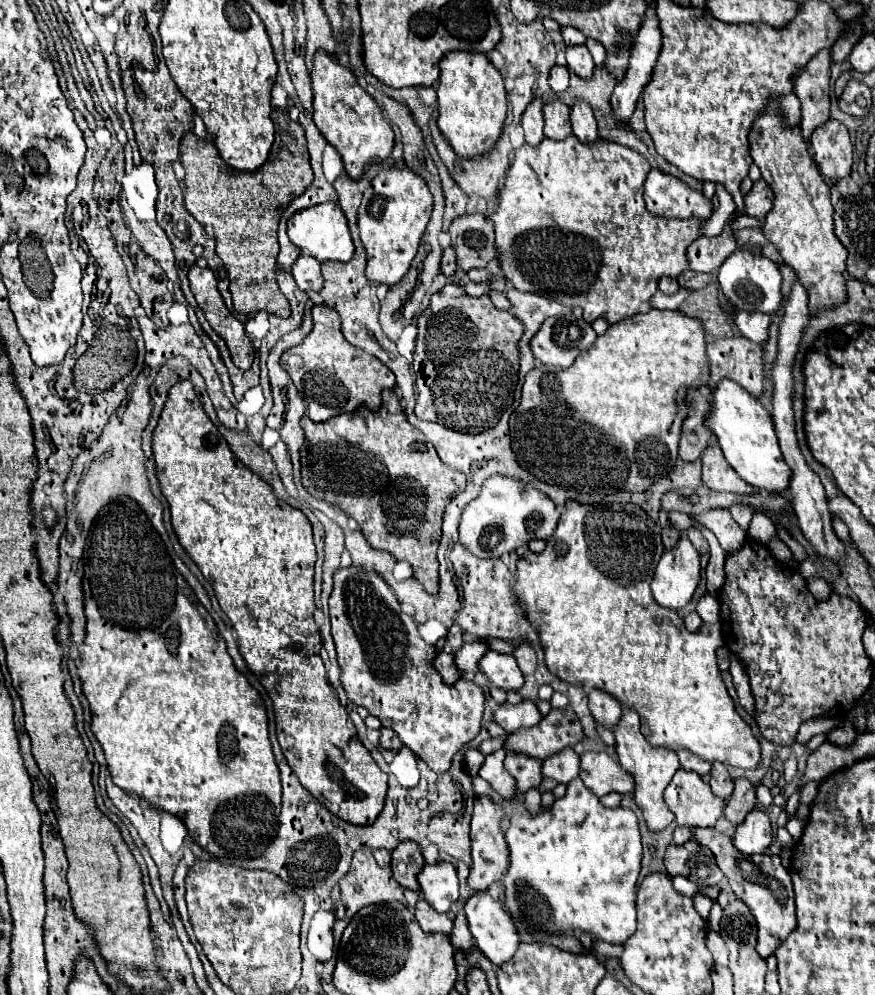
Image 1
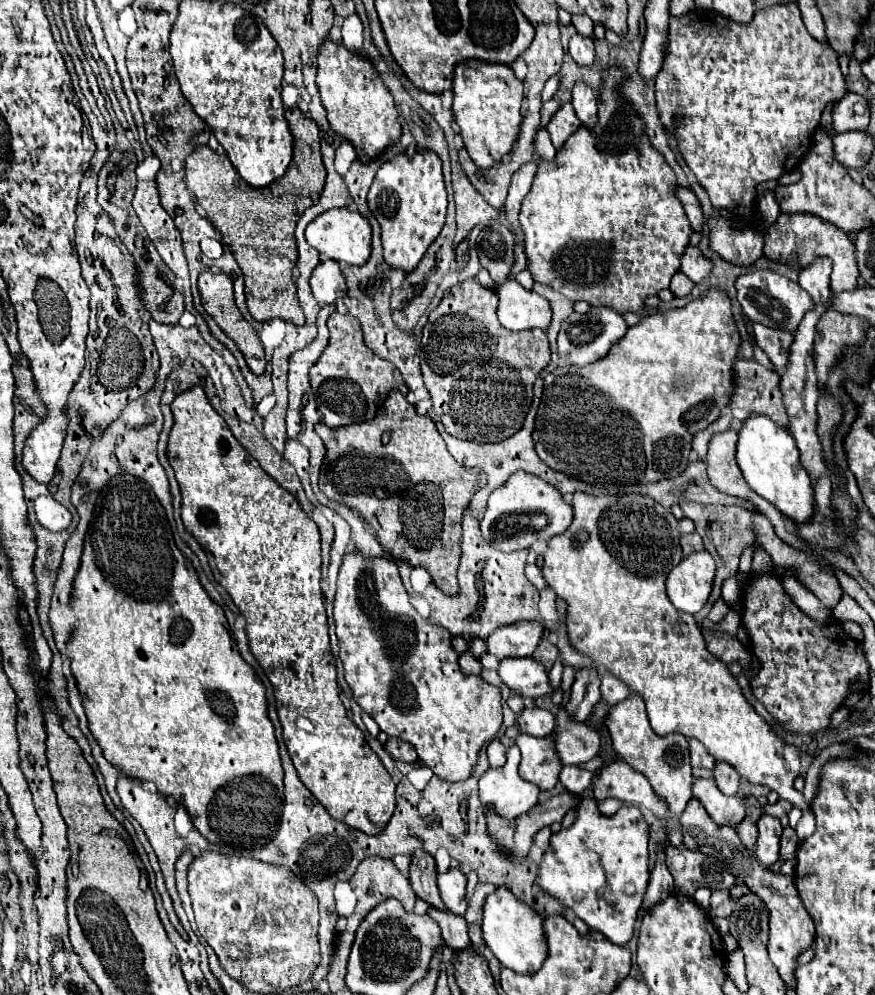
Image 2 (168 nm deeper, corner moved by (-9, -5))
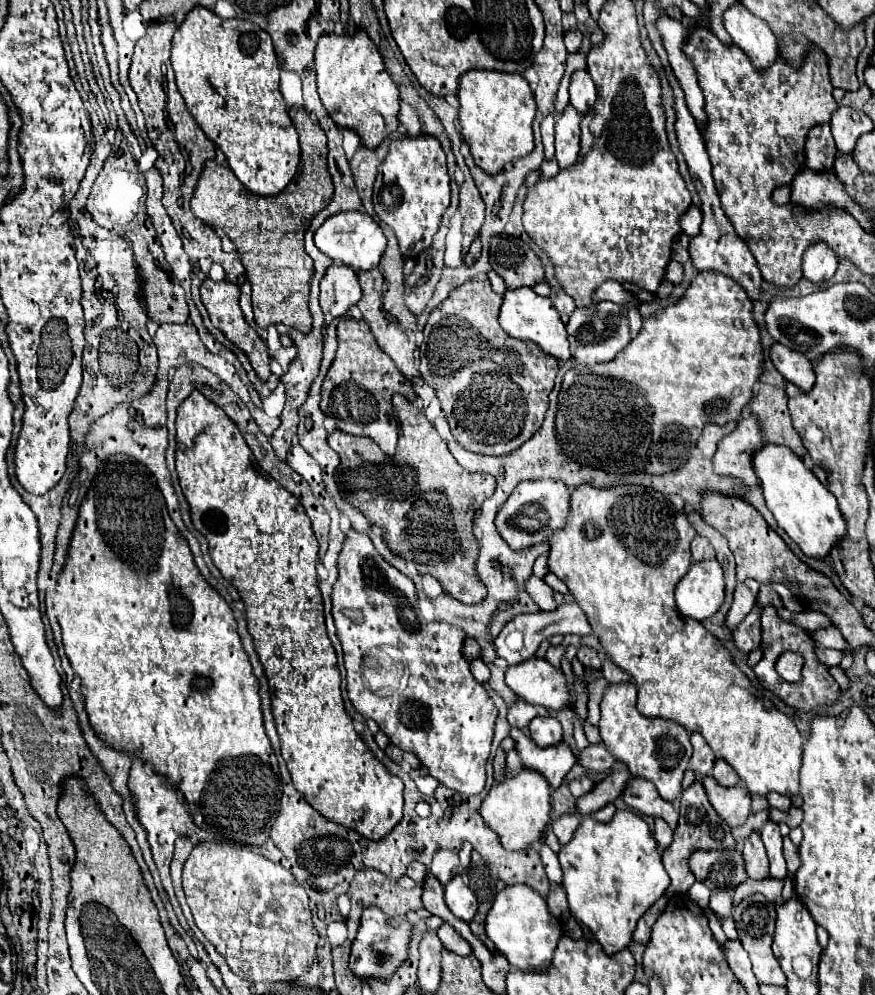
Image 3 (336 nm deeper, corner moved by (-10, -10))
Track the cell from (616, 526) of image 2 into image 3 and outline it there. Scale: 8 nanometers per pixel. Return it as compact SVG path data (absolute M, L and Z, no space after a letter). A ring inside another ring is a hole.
M581 484L579 488L573 490L571 500L569 500L569 516L567 516L567 524L561 530L555 530L555 534L551 536L551 552L549 552L549 568L553 570L553 574L557 578L561 578L569 590L571 596L575 598L575 602L579 602L579 606L583 606L593 632L599 634L601 646L607 652L607 656L619 666L623 668L635 682L637 686L637 710L643 716L649 718L667 718L667 720L675 720L681 726L687 728L687 732L701 732L703 738L707 740L707 744L713 748L715 754L719 754L721 758L725 758L733 770L739 774L739 778L747 784L751 794L759 794L759 796L767 796L769 792L779 792L785 794L789 798L799 796L799 762L801 762L801 752L803 752L803 742L801 742L801 734L795 728L793 720L789 716L785 716L781 710L773 710L773 706L769 706L763 698L761 692L751 684L751 680L737 668L737 664L731 660L729 650L719 644L719 640L705 630L705 626L697 620L689 620L683 614L679 614L677 606L675 606L675 586L677 582L687 574L689 566L691 566L691 552L689 552L689 544L695 536L695 528L691 526L691 522L687 520L687 516L683 512L679 512L661 492L657 490L649 490L643 486L607 486L607 488L597 488L591 484Z

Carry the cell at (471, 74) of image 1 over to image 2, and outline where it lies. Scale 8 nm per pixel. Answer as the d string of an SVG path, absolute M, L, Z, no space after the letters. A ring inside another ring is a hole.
M468 59L454 69L454 119L460 127L464 147L472 161L486 169L500 161L514 145L520 131L520 107L522 107L522 81L518 81L508 65L486 63L478 59Z

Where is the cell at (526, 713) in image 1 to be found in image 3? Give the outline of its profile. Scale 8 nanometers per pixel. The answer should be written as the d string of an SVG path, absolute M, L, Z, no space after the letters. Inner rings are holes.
M535 716L529 730L537 746L555 746L563 742L563 728L555 716Z

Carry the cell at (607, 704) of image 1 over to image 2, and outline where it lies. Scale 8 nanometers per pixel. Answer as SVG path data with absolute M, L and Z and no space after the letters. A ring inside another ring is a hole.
M602 673L600 691L602 691L602 699L604 699L610 707L622 703L622 701L630 695L630 691L626 689L626 685L622 685L622 681L614 679L614 675L610 675L610 673Z

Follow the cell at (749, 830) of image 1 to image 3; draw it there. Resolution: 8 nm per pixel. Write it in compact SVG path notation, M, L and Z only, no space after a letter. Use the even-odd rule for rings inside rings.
M765 822L763 830L761 830L761 840L765 844L767 856L769 856L769 864L771 864L771 876L773 878L785 878L787 876L787 866L785 866L785 858L783 858L783 848L781 848L781 834L779 834L779 826L775 822Z

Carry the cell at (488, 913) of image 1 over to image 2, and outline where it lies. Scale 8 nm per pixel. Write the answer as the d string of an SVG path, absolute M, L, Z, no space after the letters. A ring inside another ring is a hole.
M498 887L492 895L486 897L482 933L488 949L500 961L500 965L516 973L534 973L542 967L542 961L546 959L542 917L534 913L534 909L520 905L520 901L510 891L506 891L506 887Z

